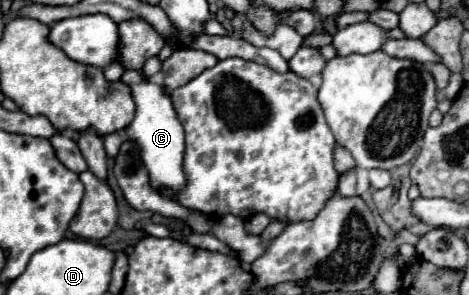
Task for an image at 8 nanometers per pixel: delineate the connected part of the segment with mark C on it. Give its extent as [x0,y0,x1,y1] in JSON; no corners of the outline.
[122,69,186,193]

